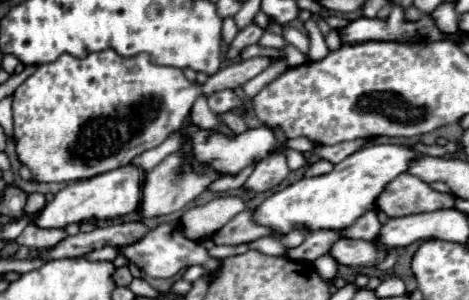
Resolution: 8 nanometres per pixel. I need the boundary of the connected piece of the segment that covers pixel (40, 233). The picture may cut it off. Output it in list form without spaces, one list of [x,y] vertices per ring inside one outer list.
[[[30,222],[24,232],[16,238],[16,242],[28,248],[52,248],[54,244],[58,244],[58,240],[62,240],[62,236],[66,236],[62,228],[40,228]]]

